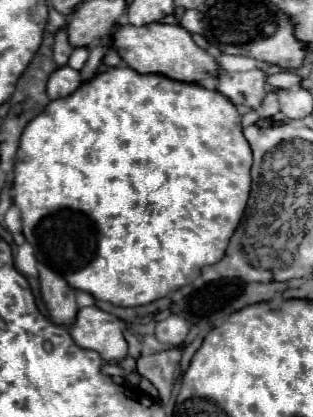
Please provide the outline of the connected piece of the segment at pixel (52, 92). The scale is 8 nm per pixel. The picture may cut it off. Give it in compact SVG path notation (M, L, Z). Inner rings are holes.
M61 66L57 68L49 80L47 80L47 96L51 100L57 100L57 98L65 98L69 96L71 92L77 90L77 86L81 84L81 78L79 78L79 72L69 68L69 66Z

